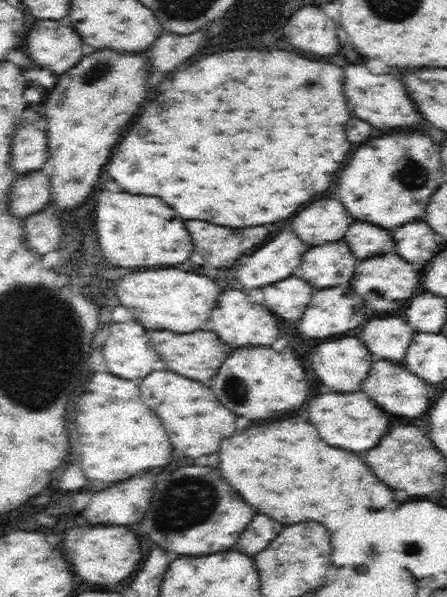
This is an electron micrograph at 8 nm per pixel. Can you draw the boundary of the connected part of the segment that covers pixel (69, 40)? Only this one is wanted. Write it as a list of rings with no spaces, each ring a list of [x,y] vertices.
[[[38,19],[26,37],[26,47],[34,63],[48,65],[60,75],[82,59],[84,43],[67,21],[60,23],[56,19]]]

